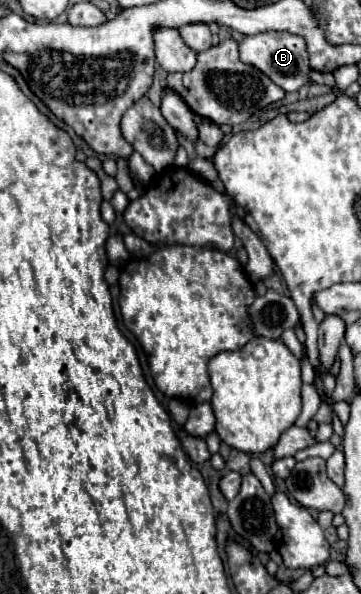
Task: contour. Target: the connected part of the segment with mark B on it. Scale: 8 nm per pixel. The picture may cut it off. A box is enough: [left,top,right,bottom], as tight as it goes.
[239,31,309,91]

